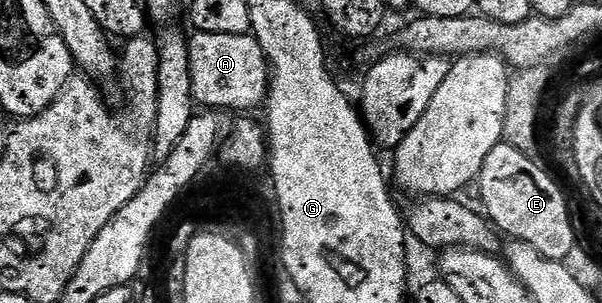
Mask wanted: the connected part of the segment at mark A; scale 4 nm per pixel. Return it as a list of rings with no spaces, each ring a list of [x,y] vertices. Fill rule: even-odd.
[[[195,31],[190,36],[187,48],[189,73],[193,81],[191,95],[200,108],[247,113],[250,107],[264,106],[271,86],[271,64],[267,62],[265,49],[261,49],[254,35]]]

